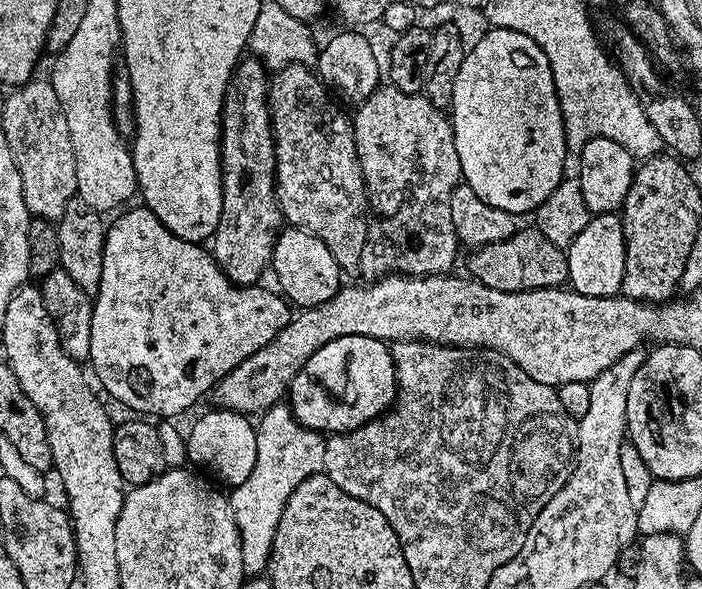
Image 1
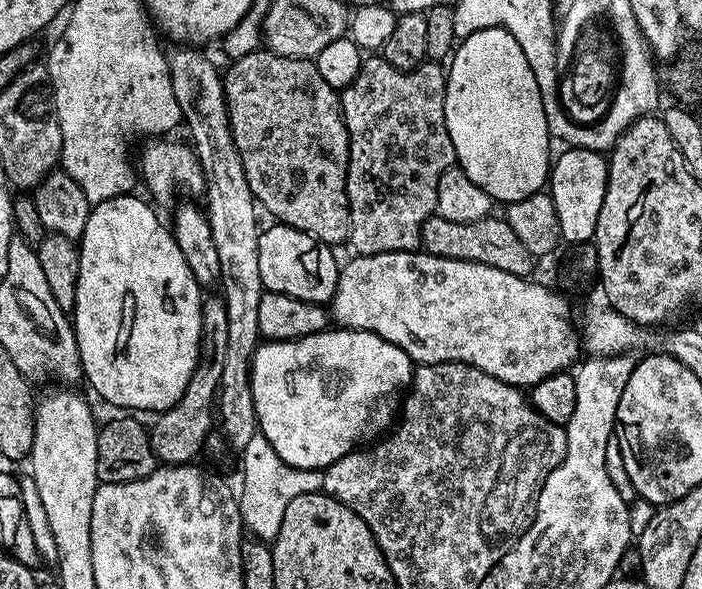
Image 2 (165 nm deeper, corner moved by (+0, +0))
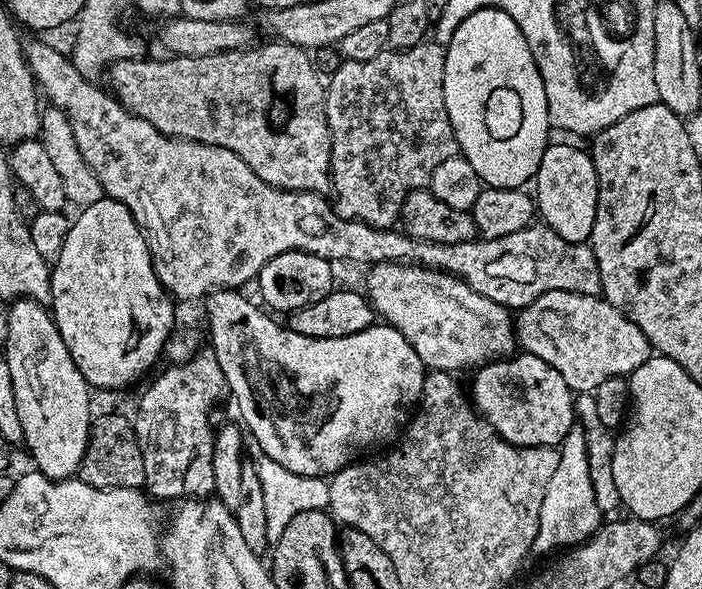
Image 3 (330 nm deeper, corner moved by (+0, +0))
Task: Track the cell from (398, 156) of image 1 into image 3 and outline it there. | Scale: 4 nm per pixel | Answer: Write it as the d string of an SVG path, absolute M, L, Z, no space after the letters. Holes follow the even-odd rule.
M425 42L405 48L403 50L385 50L379 52L374 58L366 62L354 62L353 60L344 60L331 73L332 81L329 79L324 93L324 109L328 119L328 128L332 132L332 145L330 146L330 158L328 167L330 169L330 188L336 191L336 200L334 207L336 212L343 220L360 220L363 224L368 224L371 228L392 228L400 219L402 202L411 192L427 189L430 178L434 170L446 158L457 155L458 145L456 135L450 122L450 114L446 110L446 98L444 97L444 71L446 70L446 48L435 42Z

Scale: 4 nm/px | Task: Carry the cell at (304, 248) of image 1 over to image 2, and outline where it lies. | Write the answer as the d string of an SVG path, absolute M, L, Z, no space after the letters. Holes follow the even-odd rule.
M276 222L271 226L273 228L266 229L265 227L261 231L258 242L258 267L265 289L269 292L286 294L290 298L305 300L308 304L327 305L331 301L332 295L336 293L336 280L340 277L340 268L338 263L336 264L335 254L332 253L335 251L318 238L297 228L292 228L288 224Z

